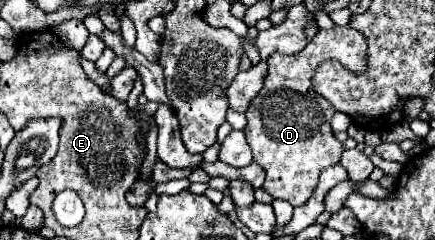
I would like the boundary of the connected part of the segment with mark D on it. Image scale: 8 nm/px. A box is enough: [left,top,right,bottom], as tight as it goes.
[245,27,367,207]

